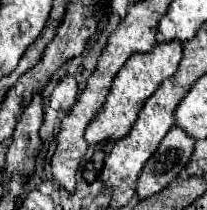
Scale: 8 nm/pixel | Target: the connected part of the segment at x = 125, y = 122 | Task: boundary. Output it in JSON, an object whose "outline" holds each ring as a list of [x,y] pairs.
{"outline":[[[174,39],[174,41],[168,41],[168,43],[158,43],[148,53],[130,57],[126,67],[122,67],[122,71],[114,79],[114,85],[110,87],[110,93],[108,93],[100,113],[86,127],[86,141],[90,145],[96,145],[90,161],[84,167],[84,173],[82,173],[86,181],[96,181],[100,171],[102,171],[102,165],[104,165],[104,149],[98,143],[118,141],[118,139],[122,139],[122,137],[126,137],[130,133],[140,107],[160,87],[160,83],[164,79],[168,79],[168,77],[172,77],[176,73],[178,65],[180,65],[180,59],[182,59],[182,43],[178,39]]]}

